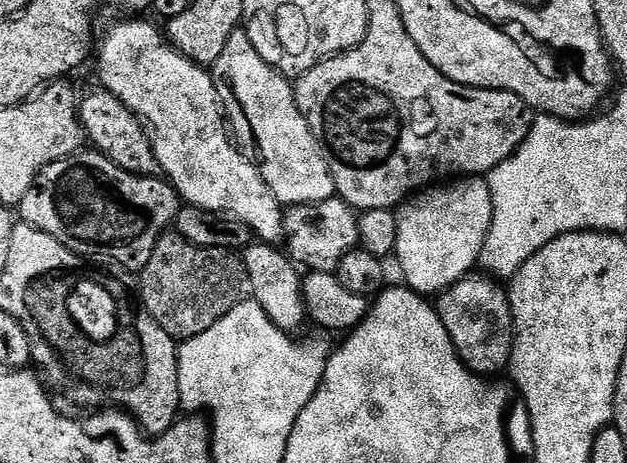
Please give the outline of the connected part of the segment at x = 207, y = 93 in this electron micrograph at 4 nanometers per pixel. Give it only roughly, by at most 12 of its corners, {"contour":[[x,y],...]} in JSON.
{"contour":[[151,22],[98,43],[99,78],[188,206],[284,241],[210,73]]}

